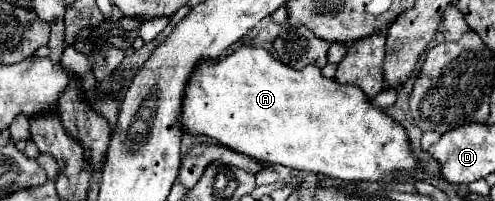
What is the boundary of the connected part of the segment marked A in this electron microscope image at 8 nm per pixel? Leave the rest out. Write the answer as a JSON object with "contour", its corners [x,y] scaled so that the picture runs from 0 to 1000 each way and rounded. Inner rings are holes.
{"contour":[[[489,229],[436,308],[404,308],[376,428],[368,517],[368,637],[384,667],[416,667],[428,697],[485,766],[541,816],[570,816],[594,846],[655,866],[691,905],[764,905],[800,846],[840,846],[848,786],[836,766],[824,657],[776,547],[752,527],[715,418],[687,418],[651,378],[642,328],[594,348],[558,299],[533,239]]]}

